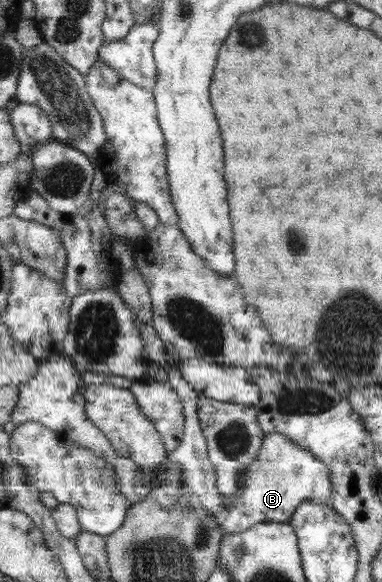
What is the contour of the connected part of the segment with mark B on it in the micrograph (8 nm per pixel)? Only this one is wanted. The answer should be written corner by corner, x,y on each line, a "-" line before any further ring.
279,433
263,436
260,445
258,458
247,466
242,476
243,488
236,499
227,504
228,516
222,523
225,532
237,534
267,522
288,523
298,504
303,501
330,505
330,472
319,459

